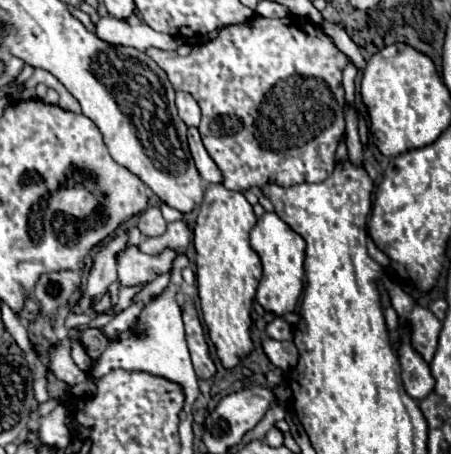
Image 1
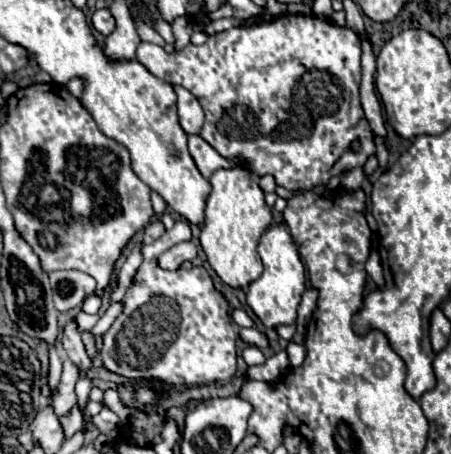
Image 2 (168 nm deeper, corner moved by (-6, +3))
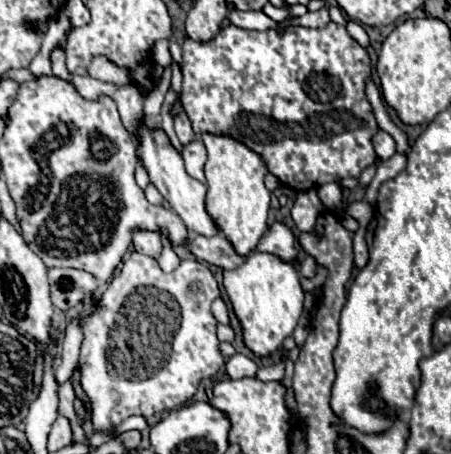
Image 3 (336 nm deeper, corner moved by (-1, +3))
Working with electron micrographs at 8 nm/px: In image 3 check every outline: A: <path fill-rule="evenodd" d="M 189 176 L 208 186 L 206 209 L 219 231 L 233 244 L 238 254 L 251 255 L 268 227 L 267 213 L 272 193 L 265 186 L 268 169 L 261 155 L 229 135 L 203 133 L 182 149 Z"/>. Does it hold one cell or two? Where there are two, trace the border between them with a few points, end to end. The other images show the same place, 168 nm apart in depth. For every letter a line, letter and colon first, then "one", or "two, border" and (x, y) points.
A: two, border (200, 137), (207, 154), (203, 167), (205, 181)

